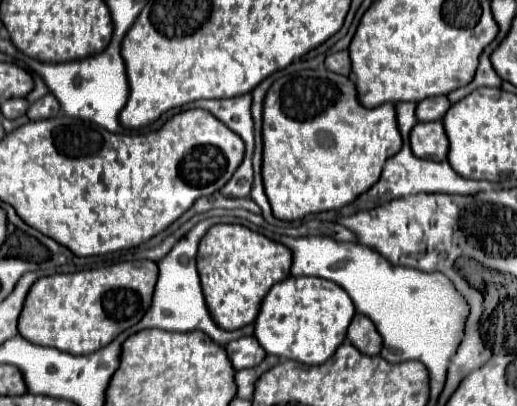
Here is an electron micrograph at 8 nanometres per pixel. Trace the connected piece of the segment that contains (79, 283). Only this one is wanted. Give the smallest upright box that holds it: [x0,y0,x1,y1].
[19,261,157,355]

